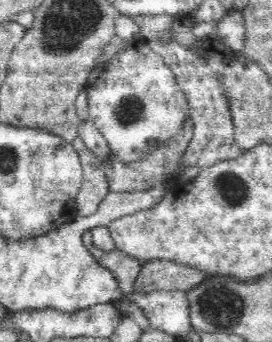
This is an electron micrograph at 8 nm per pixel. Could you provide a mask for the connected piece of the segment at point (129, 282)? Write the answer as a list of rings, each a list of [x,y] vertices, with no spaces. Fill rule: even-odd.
[[[92,245],[89,251],[98,261],[98,264],[107,268],[116,278],[121,292],[130,294],[140,270],[142,270],[143,263],[118,248],[112,252],[106,252]]]

